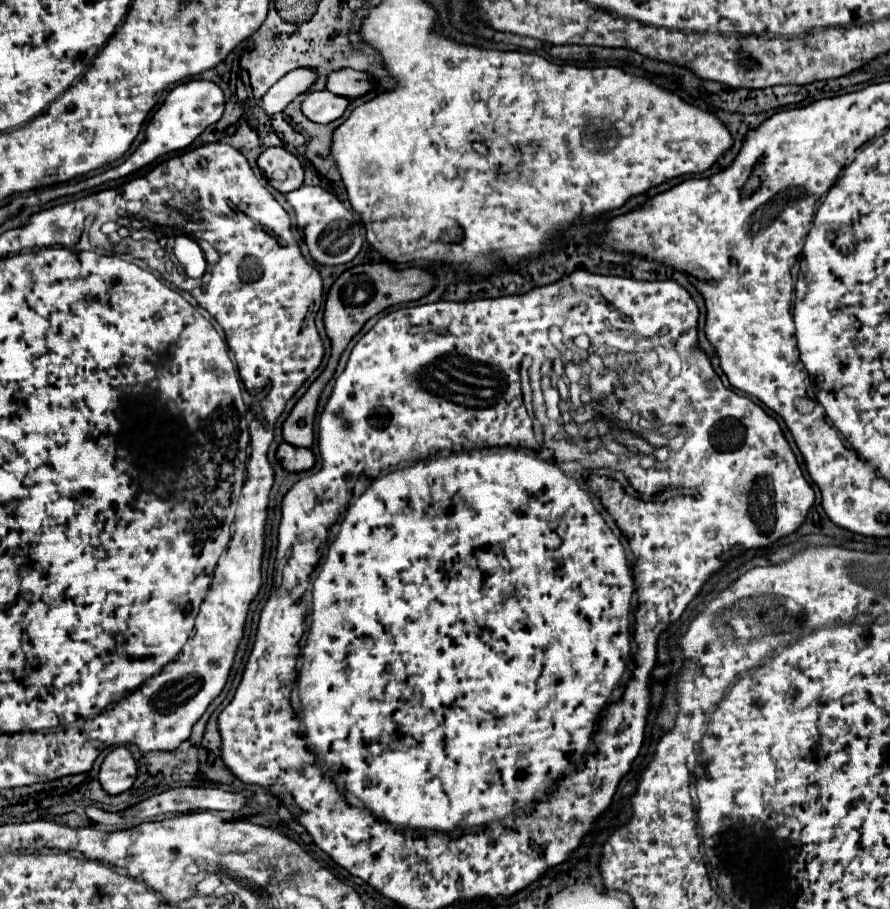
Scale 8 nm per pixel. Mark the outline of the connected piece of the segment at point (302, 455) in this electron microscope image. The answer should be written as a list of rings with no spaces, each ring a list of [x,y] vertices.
[[[286,442],[278,446],[276,458],[288,472],[304,472],[314,466],[314,454],[310,452],[310,448],[296,448]]]

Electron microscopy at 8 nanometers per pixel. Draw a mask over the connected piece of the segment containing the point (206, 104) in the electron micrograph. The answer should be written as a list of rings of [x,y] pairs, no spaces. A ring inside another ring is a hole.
[[[190,80],[190,82],[178,84],[176,88],[172,88],[168,92],[164,104],[156,110],[156,114],[148,122],[148,126],[146,126],[146,140],[134,150],[134,154],[130,154],[120,166],[110,168],[104,174],[98,174],[98,176],[92,176],[92,178],[68,184],[64,188],[56,188],[58,196],[70,196],[70,194],[78,194],[82,190],[92,190],[94,186],[100,186],[104,182],[128,176],[128,174],[140,170],[142,166],[152,164],[156,158],[160,158],[164,154],[170,154],[170,152],[176,152],[176,150],[182,150],[182,148],[190,146],[210,124],[214,124],[214,122],[218,122],[222,118],[222,112],[224,112],[224,94],[222,94],[222,90],[214,82]]]

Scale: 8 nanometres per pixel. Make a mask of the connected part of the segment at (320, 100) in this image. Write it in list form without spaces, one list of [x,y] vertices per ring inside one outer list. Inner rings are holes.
[[[312,92],[306,96],[306,100],[302,102],[302,114],[312,120],[312,122],[318,122],[318,124],[328,124],[328,122],[334,122],[338,120],[346,106],[348,106],[348,98],[342,98],[342,96],[336,96],[332,92]]]

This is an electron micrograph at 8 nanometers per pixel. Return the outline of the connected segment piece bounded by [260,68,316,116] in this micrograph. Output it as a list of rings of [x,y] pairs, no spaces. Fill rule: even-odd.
[[[296,68],[288,72],[262,96],[262,106],[260,106],[262,112],[266,112],[268,116],[282,112],[298,94],[306,92],[314,80],[316,80],[316,74],[314,70],[308,70],[308,68]]]

